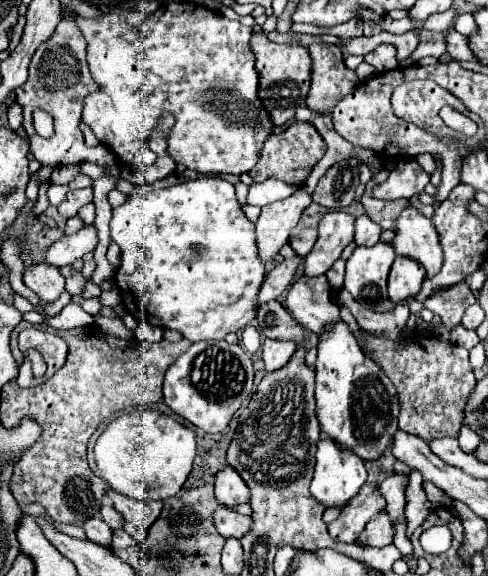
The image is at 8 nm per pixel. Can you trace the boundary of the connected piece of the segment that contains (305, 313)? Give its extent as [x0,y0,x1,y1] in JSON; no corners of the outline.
[287,276,341,336]

